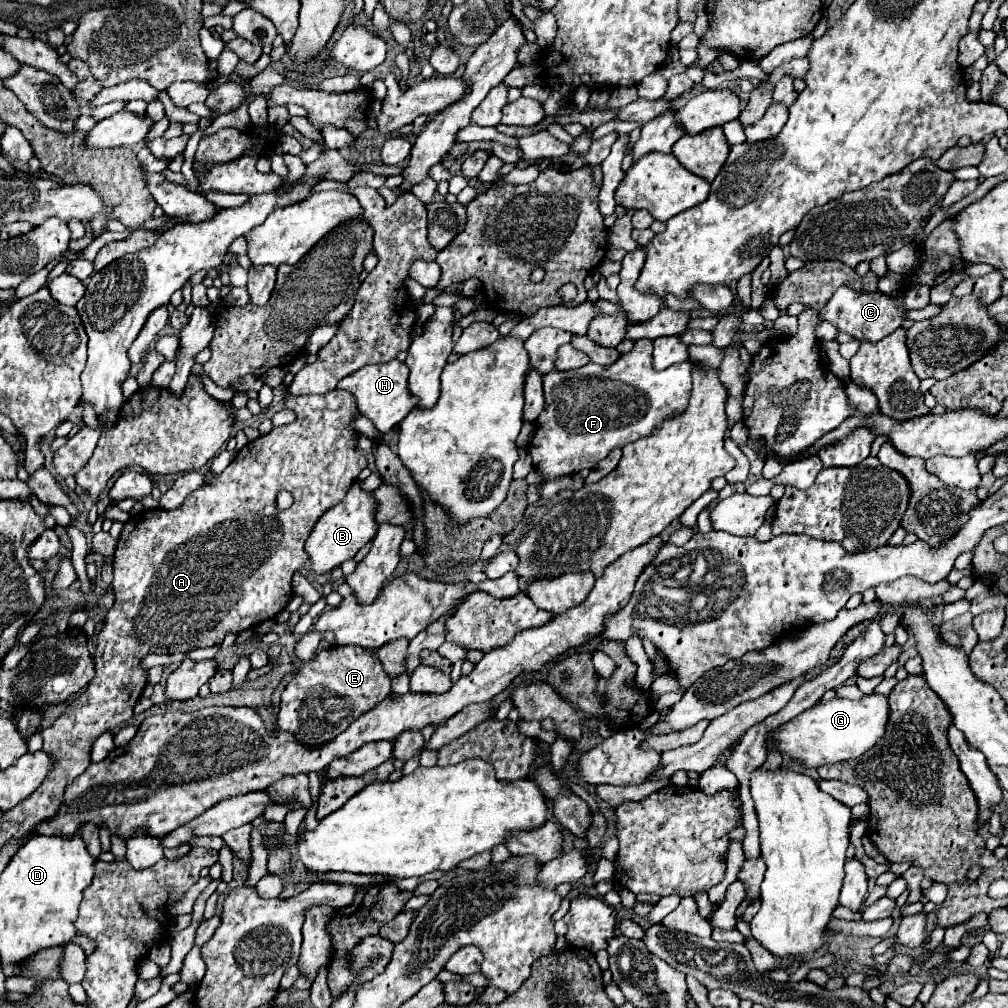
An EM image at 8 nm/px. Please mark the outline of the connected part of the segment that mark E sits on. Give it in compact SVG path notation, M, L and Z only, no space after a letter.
M329 646L321 652L317 652L315 658L309 660L283 690L279 714L277 714L277 726L279 726L279 730L291 732L301 744L319 746L319 744L335 738L353 720L357 720L363 712L371 710L377 702L381 702L389 694L391 694L391 678L383 672L381 662L377 658L377 650L359 648L359 646Z

